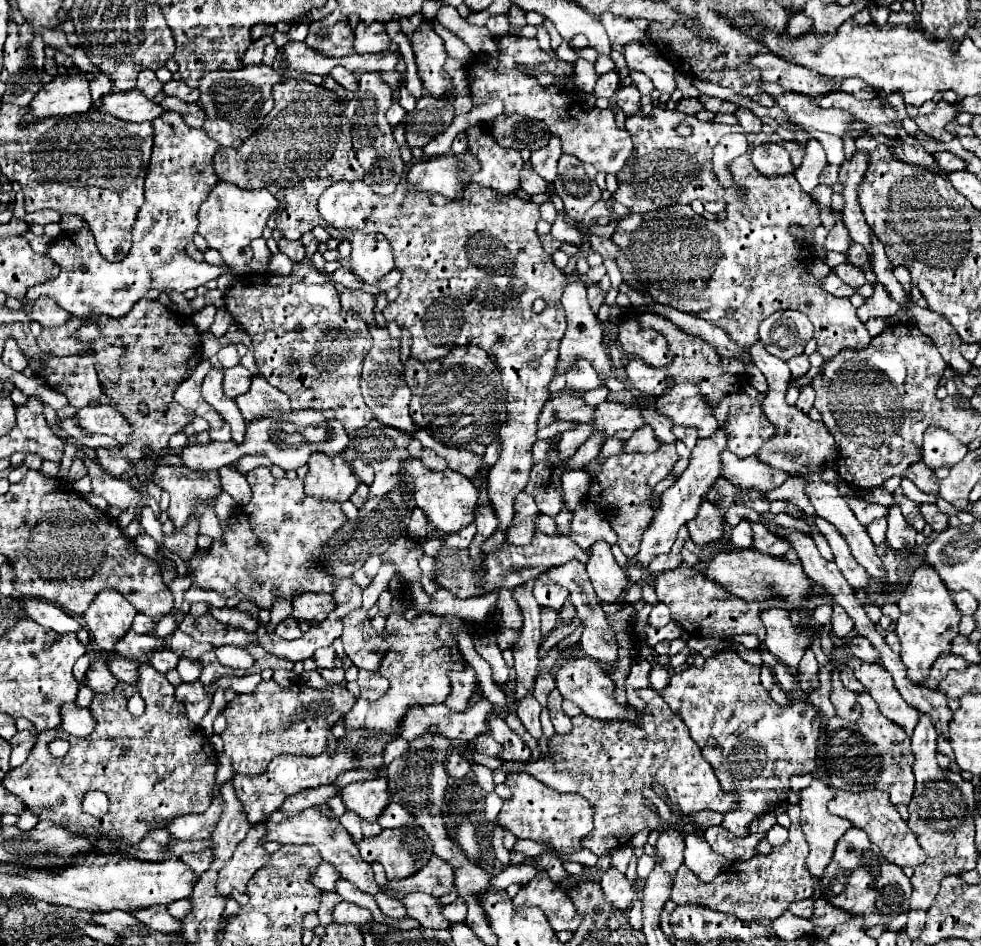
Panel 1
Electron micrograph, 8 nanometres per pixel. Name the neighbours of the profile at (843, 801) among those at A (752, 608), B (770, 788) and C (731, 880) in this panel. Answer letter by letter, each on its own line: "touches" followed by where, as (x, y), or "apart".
A: apart
B: apart
C: apart

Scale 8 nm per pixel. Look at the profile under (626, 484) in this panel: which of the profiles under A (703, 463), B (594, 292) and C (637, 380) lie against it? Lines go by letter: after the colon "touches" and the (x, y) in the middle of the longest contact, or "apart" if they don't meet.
A: touches (648, 527)
B: apart
C: apart

